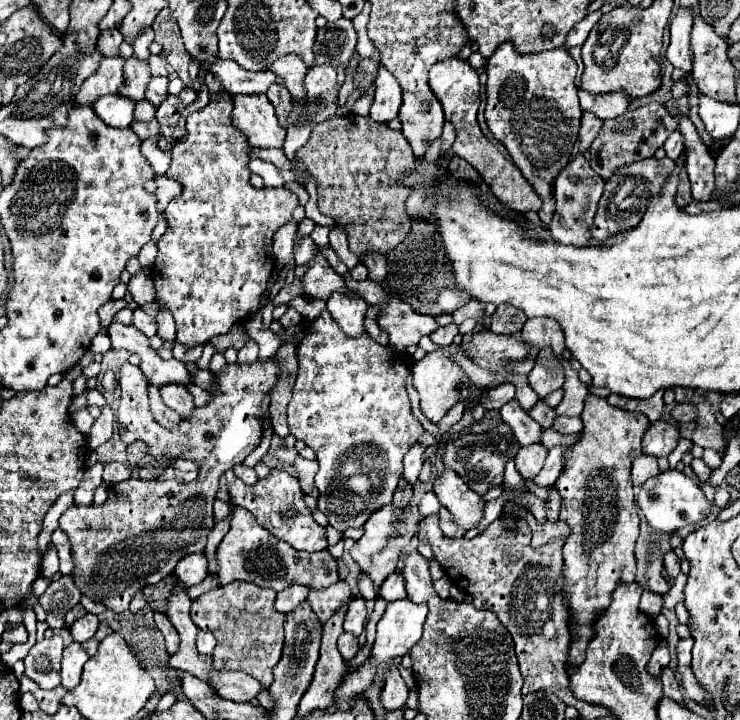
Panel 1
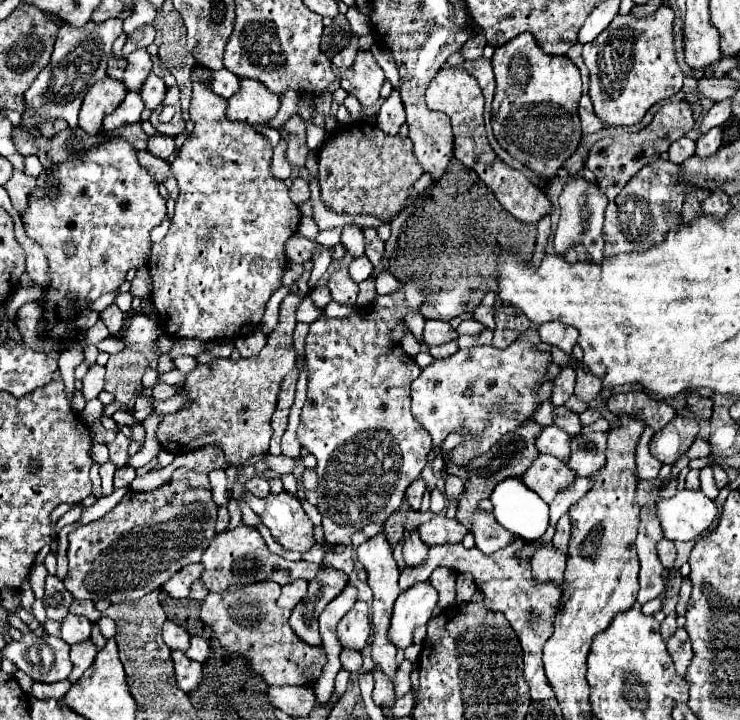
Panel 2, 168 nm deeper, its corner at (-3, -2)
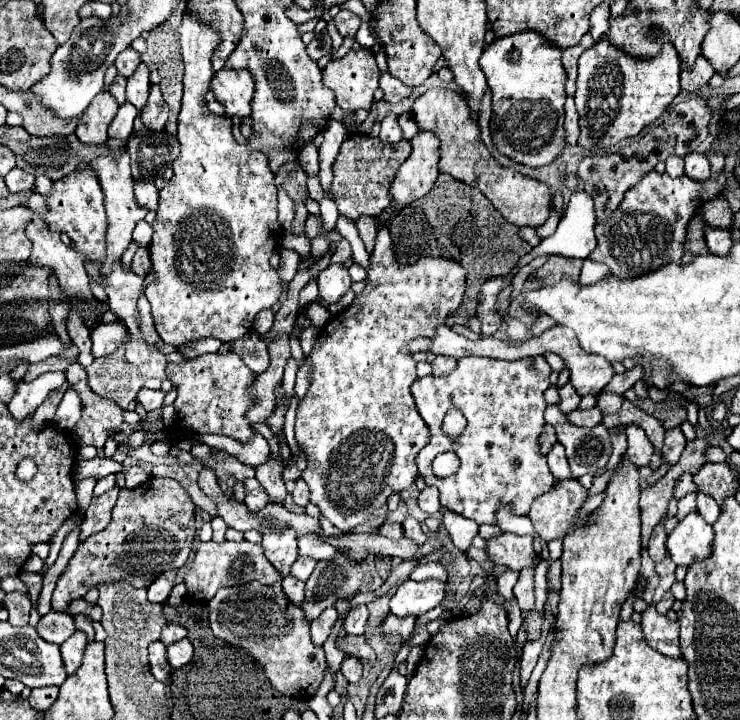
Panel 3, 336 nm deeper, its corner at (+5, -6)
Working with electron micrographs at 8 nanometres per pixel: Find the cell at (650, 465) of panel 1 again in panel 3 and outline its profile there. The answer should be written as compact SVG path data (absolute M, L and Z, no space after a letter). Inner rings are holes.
M627 424L625 426L625 434L627 434L627 442L629 442L629 448L625 452L627 460L631 460L637 468L647 466L649 464L649 458L651 458L651 454L655 450L651 448L651 442L647 440L643 428L639 428L635 424Z

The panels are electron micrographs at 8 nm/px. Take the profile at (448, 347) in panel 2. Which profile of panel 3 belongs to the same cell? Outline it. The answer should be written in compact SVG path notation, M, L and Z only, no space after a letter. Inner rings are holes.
M435 356L435 360L431 362L433 364L433 374L435 376L445 376L445 374L451 374L457 366L455 360L451 360L449 356Z

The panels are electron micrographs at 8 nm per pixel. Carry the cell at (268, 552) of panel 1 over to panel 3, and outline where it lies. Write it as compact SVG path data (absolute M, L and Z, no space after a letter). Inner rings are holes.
M201 542L195 550L195 560L191 562L187 574L185 574L185 586L187 594L197 602L209 602L219 588L225 586L241 586L247 582L261 582L261 584L275 584L281 580L281 576L275 572L273 564L263 556L263 548L253 542Z

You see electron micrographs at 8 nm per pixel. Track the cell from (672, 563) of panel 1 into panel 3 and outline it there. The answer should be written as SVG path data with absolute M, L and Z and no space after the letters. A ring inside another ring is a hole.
M659 522L649 538L649 544L647 544L647 552L649 556L655 560L655 562L661 562L665 556L667 556L667 548L665 548L665 540L667 540L667 534L663 530L663 522Z

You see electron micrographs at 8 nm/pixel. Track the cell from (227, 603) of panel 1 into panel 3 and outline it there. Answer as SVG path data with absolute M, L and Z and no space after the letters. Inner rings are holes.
M249 582L243 586L221 588L207 606L213 634L229 644L245 648L251 656L263 662L267 678L283 696L309 700L317 694L327 668L325 652L311 642L309 622L305 620L303 610L287 600L281 582Z

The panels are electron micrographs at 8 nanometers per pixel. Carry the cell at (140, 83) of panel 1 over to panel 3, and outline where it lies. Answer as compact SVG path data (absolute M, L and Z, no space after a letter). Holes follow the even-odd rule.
M127 48L127 50L123 50L123 52L117 56L115 68L117 68L117 72L119 72L121 76L129 78L129 76L135 72L135 68L137 68L139 62L141 62L139 54L137 54L133 48Z

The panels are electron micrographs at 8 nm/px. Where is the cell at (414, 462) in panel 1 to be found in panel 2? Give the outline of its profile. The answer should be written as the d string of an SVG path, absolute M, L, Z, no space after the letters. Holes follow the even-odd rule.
M419 476L419 478L415 480L415 484L411 484L411 486L407 488L407 492L405 492L405 496L407 496L407 500L409 500L409 504L411 504L413 510L419 510L423 492L425 492L425 480Z

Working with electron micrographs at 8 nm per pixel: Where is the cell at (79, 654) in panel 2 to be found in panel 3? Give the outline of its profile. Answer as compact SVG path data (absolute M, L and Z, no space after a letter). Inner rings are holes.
M75 630L75 634L67 642L61 644L61 656L65 662L67 674L73 674L79 668L85 646L87 646L87 636L81 630Z

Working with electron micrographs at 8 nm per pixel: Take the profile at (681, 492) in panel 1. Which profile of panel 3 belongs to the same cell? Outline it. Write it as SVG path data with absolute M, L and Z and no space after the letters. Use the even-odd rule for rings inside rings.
M697 512L687 516L677 524L677 528L667 538L667 550L677 566L689 568L701 562L713 552L713 528Z

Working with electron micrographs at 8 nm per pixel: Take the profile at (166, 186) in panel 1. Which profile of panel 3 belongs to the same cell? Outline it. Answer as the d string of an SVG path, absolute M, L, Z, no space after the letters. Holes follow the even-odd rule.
M135 182L135 198L147 210L157 210L159 192L153 182Z

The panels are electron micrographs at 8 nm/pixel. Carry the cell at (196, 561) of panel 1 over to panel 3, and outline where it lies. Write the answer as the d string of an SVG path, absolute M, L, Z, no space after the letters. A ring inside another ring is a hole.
M177 570L163 572L163 574L149 586L149 590L147 590L147 598L149 598L151 602L163 604L163 602L167 600L167 596L169 596L173 584L175 584L175 582L173 582L173 580L175 580L175 574L177 574Z

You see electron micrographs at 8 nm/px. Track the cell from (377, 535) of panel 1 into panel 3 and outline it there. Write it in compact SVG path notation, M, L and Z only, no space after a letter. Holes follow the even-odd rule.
M393 614L383 616L383 624L381 624L383 642L387 642L387 644L405 642L413 632L413 624L415 624L413 616L403 616L403 618L393 616Z

